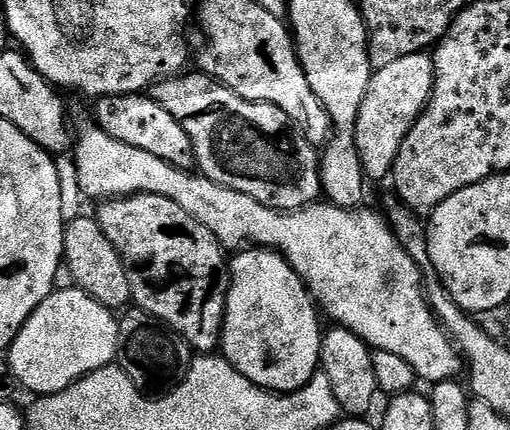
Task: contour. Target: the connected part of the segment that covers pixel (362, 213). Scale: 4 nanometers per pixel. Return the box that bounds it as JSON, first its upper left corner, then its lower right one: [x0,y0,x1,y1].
[73,126,460,386]

